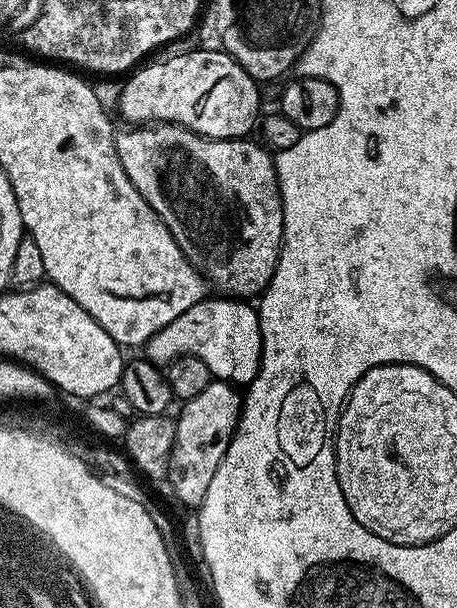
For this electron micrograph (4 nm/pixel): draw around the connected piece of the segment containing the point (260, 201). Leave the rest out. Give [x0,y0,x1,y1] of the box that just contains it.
[115,122,283,297]

